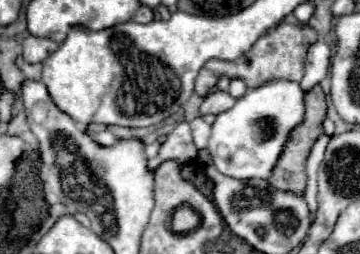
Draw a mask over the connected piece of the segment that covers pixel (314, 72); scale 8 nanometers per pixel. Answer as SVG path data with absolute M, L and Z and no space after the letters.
M316 41L312 47L308 47L308 59L306 59L306 75L300 81L300 87L304 91L312 89L316 83L320 83L330 67L330 47L322 41Z

